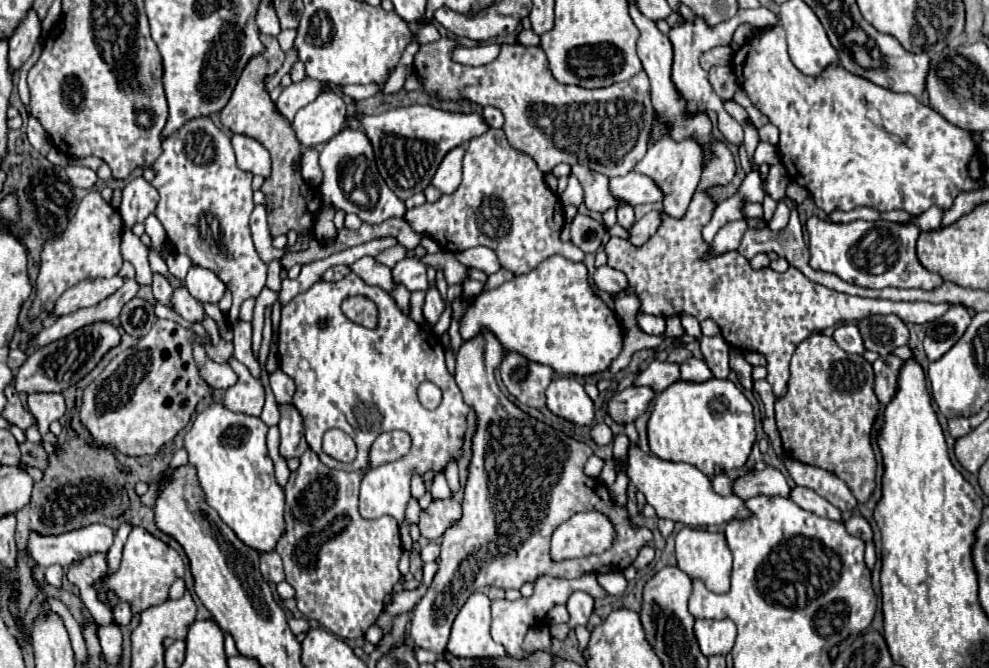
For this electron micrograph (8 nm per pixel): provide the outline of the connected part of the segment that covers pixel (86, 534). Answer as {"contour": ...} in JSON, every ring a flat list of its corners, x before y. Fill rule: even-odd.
{"contour":[[93,523,77,531,67,531,65,535,37,535,37,531,31,531,27,549,33,561,41,567,55,563,69,567,91,553,109,551,111,545,113,529,103,523]]}

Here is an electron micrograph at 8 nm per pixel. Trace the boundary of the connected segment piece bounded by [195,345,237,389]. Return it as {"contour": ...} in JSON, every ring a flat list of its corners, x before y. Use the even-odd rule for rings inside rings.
{"contour":[[195,345,195,361,201,371,201,377,213,387,213,389,227,389,233,383,237,383,237,373,229,365,219,365,207,359,201,345]]}

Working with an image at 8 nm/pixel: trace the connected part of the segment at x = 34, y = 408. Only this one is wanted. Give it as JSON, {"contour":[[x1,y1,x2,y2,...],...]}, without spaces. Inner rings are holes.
{"contour":[[37,393,37,395,29,395,29,411,33,413,33,417,39,423,41,435,47,439,47,443,55,445,57,439,51,437,49,433,49,423,61,419,61,415,65,413,65,399,61,393]]}

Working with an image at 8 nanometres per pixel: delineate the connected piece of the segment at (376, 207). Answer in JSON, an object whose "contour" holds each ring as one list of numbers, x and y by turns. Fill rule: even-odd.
{"contour":[[343,129,341,133,337,133,333,139,329,139,323,145,321,157,319,157,321,169,323,169,323,185,321,185,321,195,325,201,333,203,337,209,345,211,345,213,355,213,363,223,383,223,385,219,391,217,403,217,405,215,405,205,401,199,397,199,397,195,385,185,383,177,379,175,377,167,375,167,375,159,373,159,373,149,371,143,365,135,363,129],[331,159,353,159,353,173,351,179,345,177,349,175,347,171,339,173,331,169]]}

